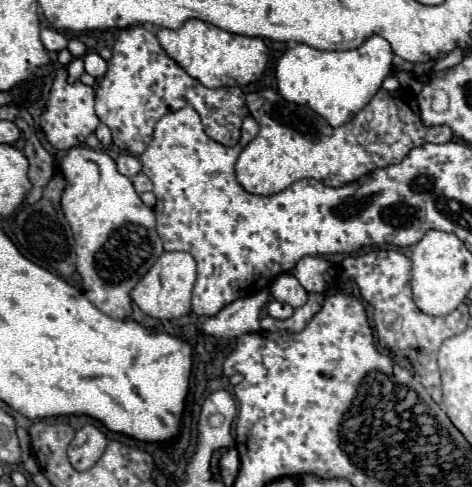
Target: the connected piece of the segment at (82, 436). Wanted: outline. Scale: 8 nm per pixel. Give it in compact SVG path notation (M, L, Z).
M85 424L77 430L75 438L67 448L67 456L75 470L89 470L101 456L107 446L107 436L93 424Z

